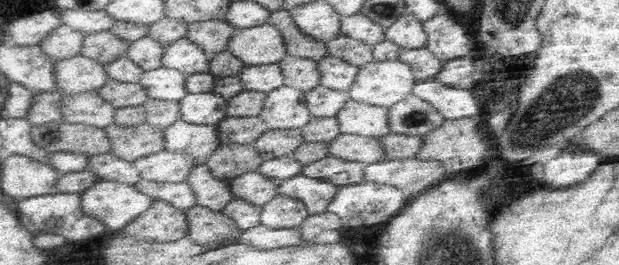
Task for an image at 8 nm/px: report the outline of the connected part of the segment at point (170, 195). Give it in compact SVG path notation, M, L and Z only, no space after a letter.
M142 178L135 184L135 187L141 192L147 193L155 201L164 200L184 211L197 205L195 191L188 182L173 184L168 182L155 182Z

